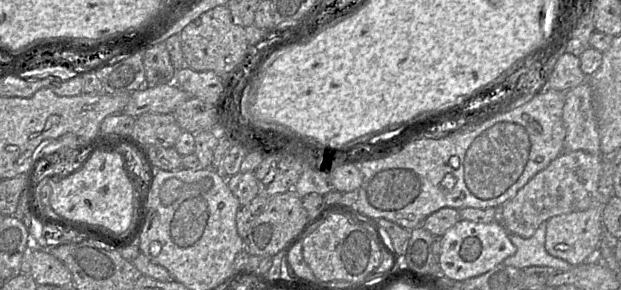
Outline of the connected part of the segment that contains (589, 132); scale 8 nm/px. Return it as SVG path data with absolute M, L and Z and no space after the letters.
M588 78L586 82L565 93L562 118L566 129L564 151L582 150L590 154L601 154Z

